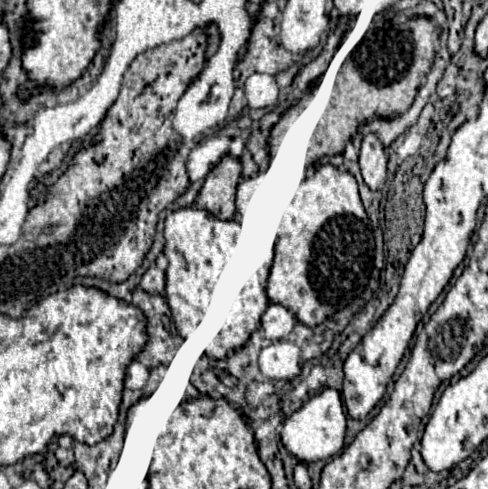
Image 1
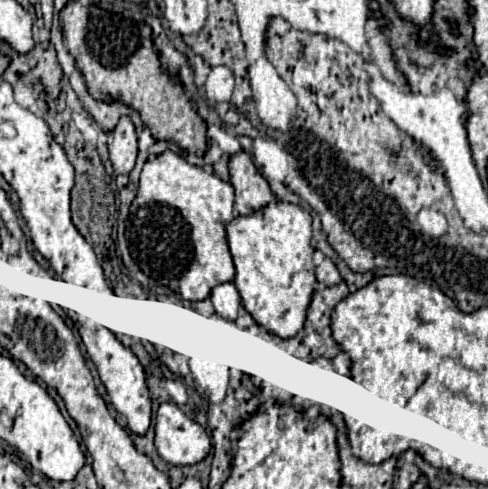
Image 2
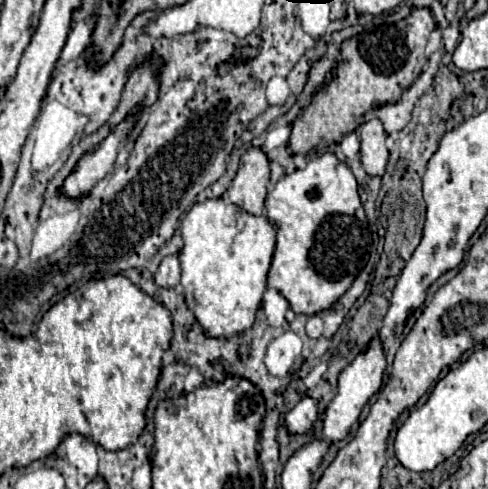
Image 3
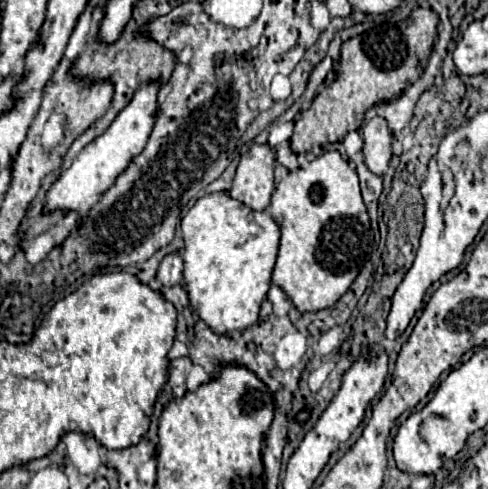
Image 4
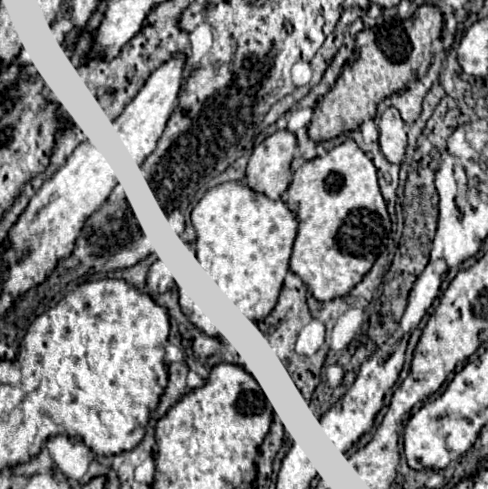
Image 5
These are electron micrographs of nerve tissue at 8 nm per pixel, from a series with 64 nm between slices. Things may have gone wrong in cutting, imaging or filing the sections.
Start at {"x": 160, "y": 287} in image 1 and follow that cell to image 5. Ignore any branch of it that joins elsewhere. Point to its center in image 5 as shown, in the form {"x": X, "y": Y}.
{"x": 161, "y": 276}

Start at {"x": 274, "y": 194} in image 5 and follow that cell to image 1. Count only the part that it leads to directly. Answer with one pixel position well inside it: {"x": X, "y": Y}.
{"x": 218, "y": 194}

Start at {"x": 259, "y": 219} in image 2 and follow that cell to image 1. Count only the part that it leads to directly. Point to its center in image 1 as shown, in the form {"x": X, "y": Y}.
{"x": 204, "y": 285}

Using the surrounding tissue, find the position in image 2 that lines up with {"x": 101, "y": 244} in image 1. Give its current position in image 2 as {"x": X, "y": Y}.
{"x": 379, "y": 241}

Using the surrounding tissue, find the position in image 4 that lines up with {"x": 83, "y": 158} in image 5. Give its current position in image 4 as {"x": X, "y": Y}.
{"x": 93, "y": 151}

